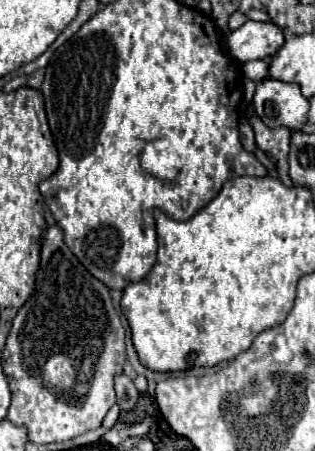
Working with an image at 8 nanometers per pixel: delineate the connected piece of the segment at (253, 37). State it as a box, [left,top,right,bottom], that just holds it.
[227,21,285,63]

